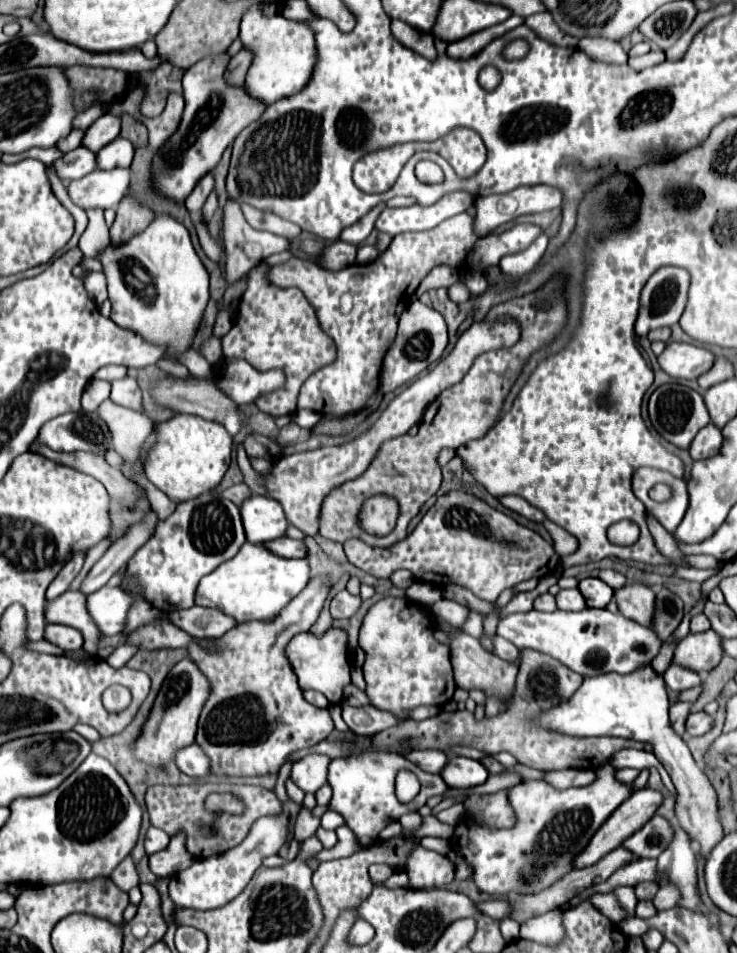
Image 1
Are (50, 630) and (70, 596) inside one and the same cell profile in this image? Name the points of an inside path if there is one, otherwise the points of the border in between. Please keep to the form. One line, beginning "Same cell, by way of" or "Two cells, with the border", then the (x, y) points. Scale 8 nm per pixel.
Two cells, with the border (49, 624), (68, 625), (81, 631), (84, 637), (84, 645), (82, 646), (82, 648)

